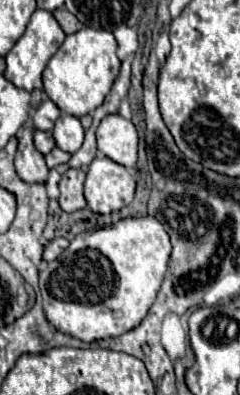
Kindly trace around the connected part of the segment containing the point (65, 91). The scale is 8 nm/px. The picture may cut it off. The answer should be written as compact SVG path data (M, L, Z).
M83 27L81 31L67 35L59 51L49 59L43 71L43 87L63 115L83 117L103 103L119 75L119 67L121 61L117 59L117 41L113 33Z

